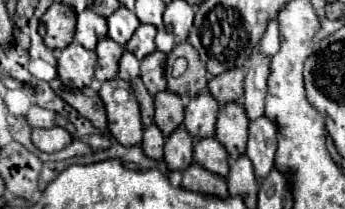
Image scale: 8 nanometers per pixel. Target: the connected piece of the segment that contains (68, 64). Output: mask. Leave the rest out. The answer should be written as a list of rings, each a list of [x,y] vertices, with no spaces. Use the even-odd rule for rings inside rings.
[[[71,43],[59,55],[57,73],[59,73],[59,79],[69,89],[81,89],[81,87],[91,85],[95,65],[97,65],[97,53],[95,51],[89,51],[77,43]]]

